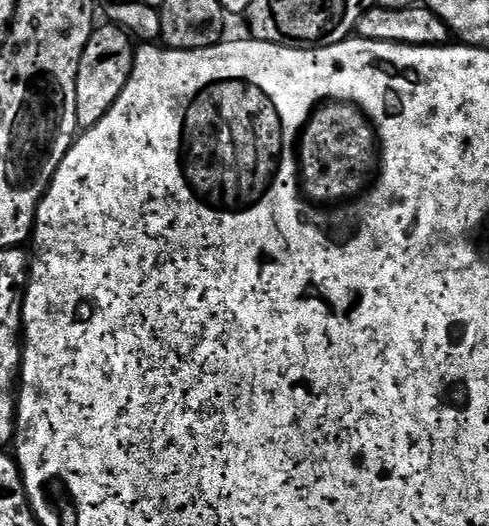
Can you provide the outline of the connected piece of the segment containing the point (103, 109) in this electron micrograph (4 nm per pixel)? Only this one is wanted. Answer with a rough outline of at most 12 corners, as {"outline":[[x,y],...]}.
{"outline":[[100,24],[77,71],[80,130],[105,119],[133,71],[137,45]]}

